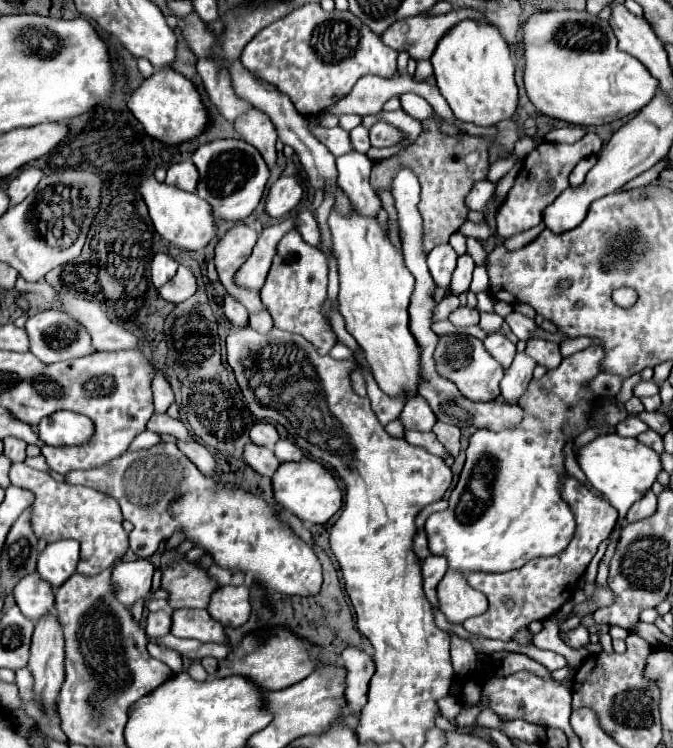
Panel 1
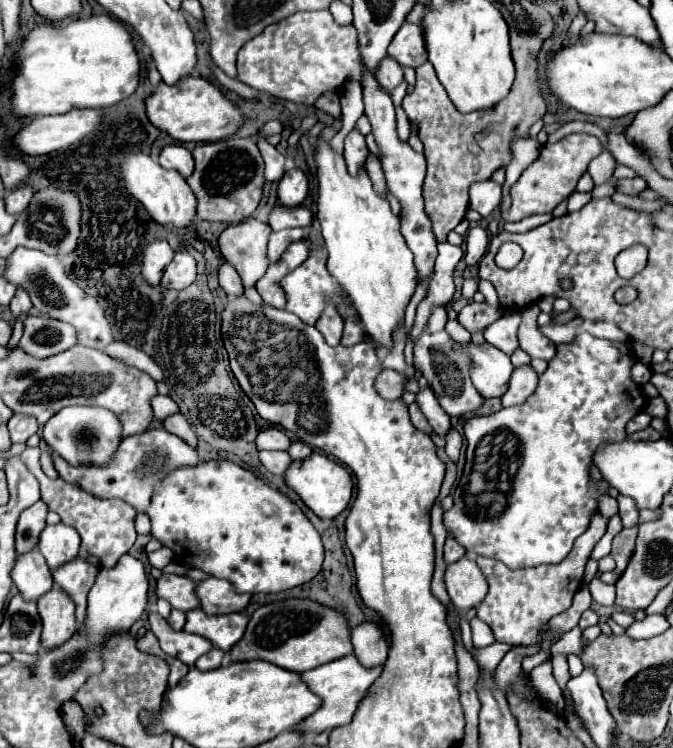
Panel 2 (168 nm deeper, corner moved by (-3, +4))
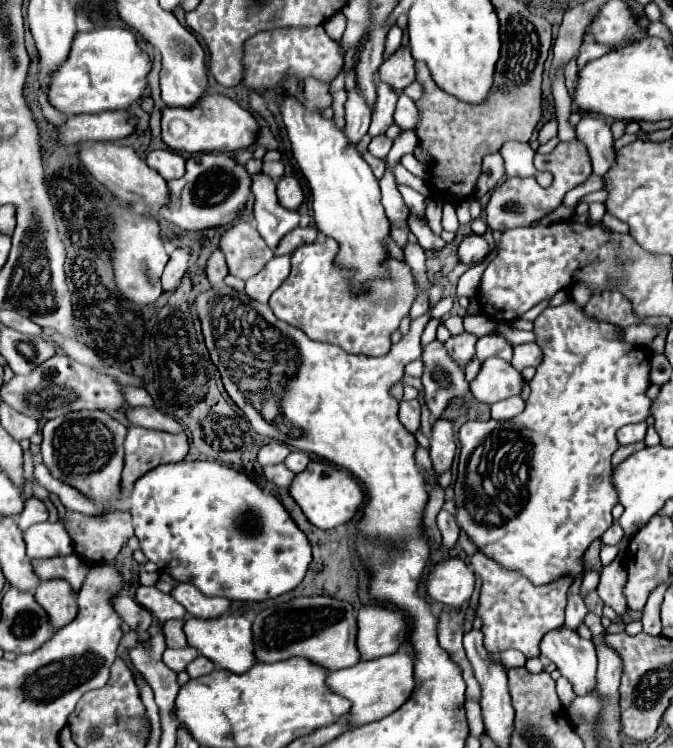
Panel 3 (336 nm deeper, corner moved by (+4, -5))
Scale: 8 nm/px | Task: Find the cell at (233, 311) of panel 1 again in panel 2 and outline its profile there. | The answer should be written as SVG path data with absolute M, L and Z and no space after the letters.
M223 263L221 269L219 269L219 285L223 287L223 291L225 291L227 295L233 295L233 297L241 297L241 295L243 295L241 277L239 277L239 273L237 273L231 265L227 265L227 263Z

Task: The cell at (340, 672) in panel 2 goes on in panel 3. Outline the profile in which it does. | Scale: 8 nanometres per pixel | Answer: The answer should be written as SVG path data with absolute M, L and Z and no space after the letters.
M394 652L382 658L376 658L376 660L360 660L352 668L330 672L326 682L332 688L332 692L352 702L346 722L350 722L352 726L362 726L362 724L368 724L368 722L374 722L374 720L380 720L392 714L406 702L406 698L412 694L416 686L414 658L406 652Z

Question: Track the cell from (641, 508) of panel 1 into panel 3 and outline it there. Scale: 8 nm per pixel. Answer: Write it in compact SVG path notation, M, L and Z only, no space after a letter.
M614 522L614 524L600 536L600 540L602 540L602 544L618 544L618 542L622 540L622 536L624 536L622 526L620 526L618 522Z

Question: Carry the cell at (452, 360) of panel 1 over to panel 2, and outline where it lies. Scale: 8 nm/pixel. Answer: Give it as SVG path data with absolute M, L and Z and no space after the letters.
M469 341L469 345L455 343L453 349L469 357L471 381L485 399L501 397L505 393L507 381L513 371L513 363L509 361L509 355L505 355L503 351L499 351L489 343L475 345L473 341Z

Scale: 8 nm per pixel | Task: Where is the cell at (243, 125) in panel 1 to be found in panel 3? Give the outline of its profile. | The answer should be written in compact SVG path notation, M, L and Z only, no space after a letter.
M256 174L252 182L252 194L254 194L254 220L260 236L266 240L266 244L274 250L278 242L298 226L298 212L286 210L278 204L276 198L276 182L268 178L266 174Z

